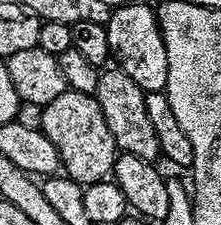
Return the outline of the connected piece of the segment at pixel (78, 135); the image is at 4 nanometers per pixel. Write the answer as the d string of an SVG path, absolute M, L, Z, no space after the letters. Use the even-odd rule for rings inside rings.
M66 88L60 95L56 95L56 99L52 99L52 103L41 106L40 113L41 131L48 135L48 139L52 139L62 160L61 168L65 176L85 187L97 181L105 181L113 174L114 159L119 149L111 131L108 131L100 103L94 95Z

